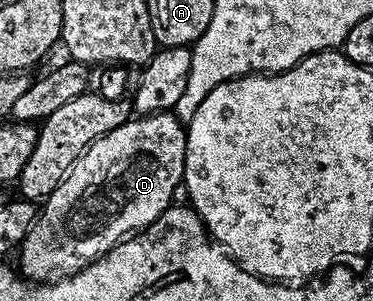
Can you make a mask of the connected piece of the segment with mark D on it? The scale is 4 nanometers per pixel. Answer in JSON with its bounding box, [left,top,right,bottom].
[16,111,186,283]

